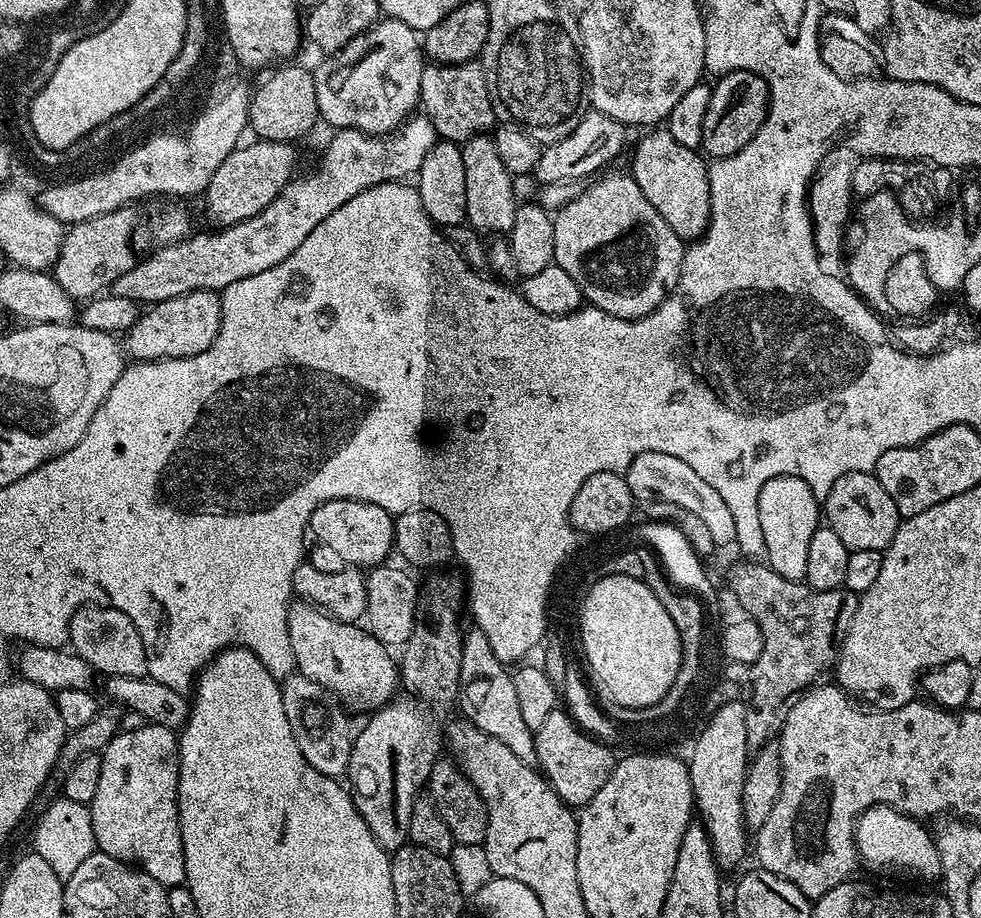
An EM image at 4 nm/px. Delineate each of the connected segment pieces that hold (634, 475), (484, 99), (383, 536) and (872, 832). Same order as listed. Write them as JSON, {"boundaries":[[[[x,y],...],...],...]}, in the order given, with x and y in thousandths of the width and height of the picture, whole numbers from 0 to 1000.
{"boundaries":[[[[655,492],[642,503],[638,515],[638,522],[645,541],[652,547],[674,545],[675,547],[687,547],[687,551],[696,551],[706,560],[712,560],[716,569],[728,582],[728,590],[734,595],[738,593],[738,580],[746,580],[746,561],[740,556],[740,547],[732,542],[732,534],[722,528],[704,508],[699,508],[695,499],[687,499],[683,495],[671,495],[670,492]]],[[[488,68],[433,69],[427,117],[450,154],[460,154],[468,159],[472,159],[479,150],[501,145],[508,134],[504,115],[499,111],[499,98],[495,94],[495,81]]],[[[333,545],[320,556],[315,564],[313,578],[330,597],[335,597],[352,615],[368,621],[378,621],[390,615],[396,605],[402,601],[401,559],[381,551],[381,547],[368,545]]],[[[892,876],[890,880],[884,880],[873,892],[873,927],[876,936],[901,950],[914,950],[917,954],[927,954],[930,959],[954,959],[960,948],[960,935],[956,930],[956,922],[949,905],[942,903],[943,899],[933,889],[926,889],[923,885],[916,885],[905,876]]]]}

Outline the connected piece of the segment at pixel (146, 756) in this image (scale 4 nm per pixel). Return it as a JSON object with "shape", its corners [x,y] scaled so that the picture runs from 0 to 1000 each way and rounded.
{"shape":[[[153,788],[143,795],[121,796],[106,814],[102,829],[104,844],[92,877],[99,925],[153,952],[167,967],[185,966],[190,939],[179,877],[183,846],[180,798]]]}

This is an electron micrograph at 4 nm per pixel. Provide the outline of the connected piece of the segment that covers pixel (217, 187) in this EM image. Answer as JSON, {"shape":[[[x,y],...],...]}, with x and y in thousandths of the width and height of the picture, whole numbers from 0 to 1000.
{"shape":[[[259,153],[257,157],[243,159],[218,185],[218,194],[214,194],[212,205],[206,211],[206,219],[212,225],[212,235],[221,249],[233,248],[236,244],[247,242],[251,237],[259,237],[299,195],[302,183],[302,163],[299,156],[275,155],[274,153]]]}

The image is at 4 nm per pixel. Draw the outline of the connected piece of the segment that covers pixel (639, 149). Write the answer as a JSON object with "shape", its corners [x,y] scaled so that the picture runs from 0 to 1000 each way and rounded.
{"shape":[[[680,142],[657,144],[661,145],[644,166],[642,191],[650,198],[650,207],[654,207],[659,220],[679,237],[679,246],[683,246],[693,261],[708,264],[721,253],[724,243],[723,180],[718,179],[719,171],[710,162],[687,155]]]}

